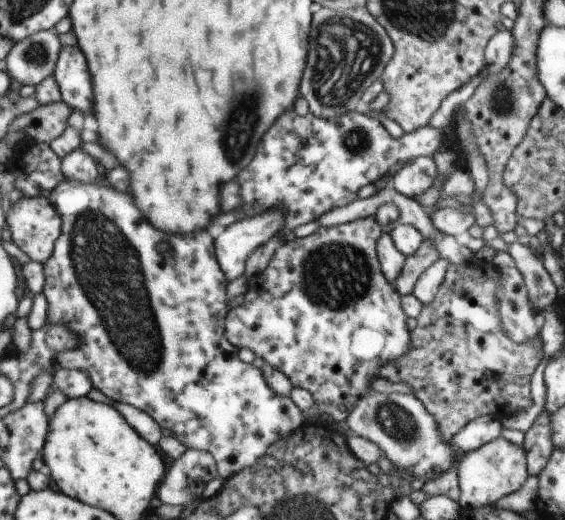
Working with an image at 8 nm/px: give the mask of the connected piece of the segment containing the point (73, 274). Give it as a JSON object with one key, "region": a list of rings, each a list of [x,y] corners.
{"region":[[[65,177],[64,182],[50,197],[54,206],[58,208],[64,221],[64,234],[55,244],[53,256],[45,263],[47,285],[44,294],[50,304],[47,323],[65,324],[71,331],[80,335],[82,346],[76,350],[67,350],[59,354],[59,362],[65,369],[82,369],[88,371],[92,377],[95,389],[104,393],[117,403],[128,403],[147,412],[161,429],[170,430],[187,449],[198,449],[209,452],[217,460],[218,476],[223,480],[251,467],[261,460],[267,450],[281,438],[297,432],[304,422],[304,413],[298,408],[294,400],[274,392],[265,381],[262,370],[252,364],[245,364],[239,360],[237,347],[228,342],[225,335],[225,322],[229,313],[229,297],[227,286],[229,280],[218,263],[217,252],[214,250],[214,239],[206,229],[190,234],[161,232],[159,228],[147,219],[145,212],[137,206],[133,194],[116,190],[107,184],[85,183]]]}

